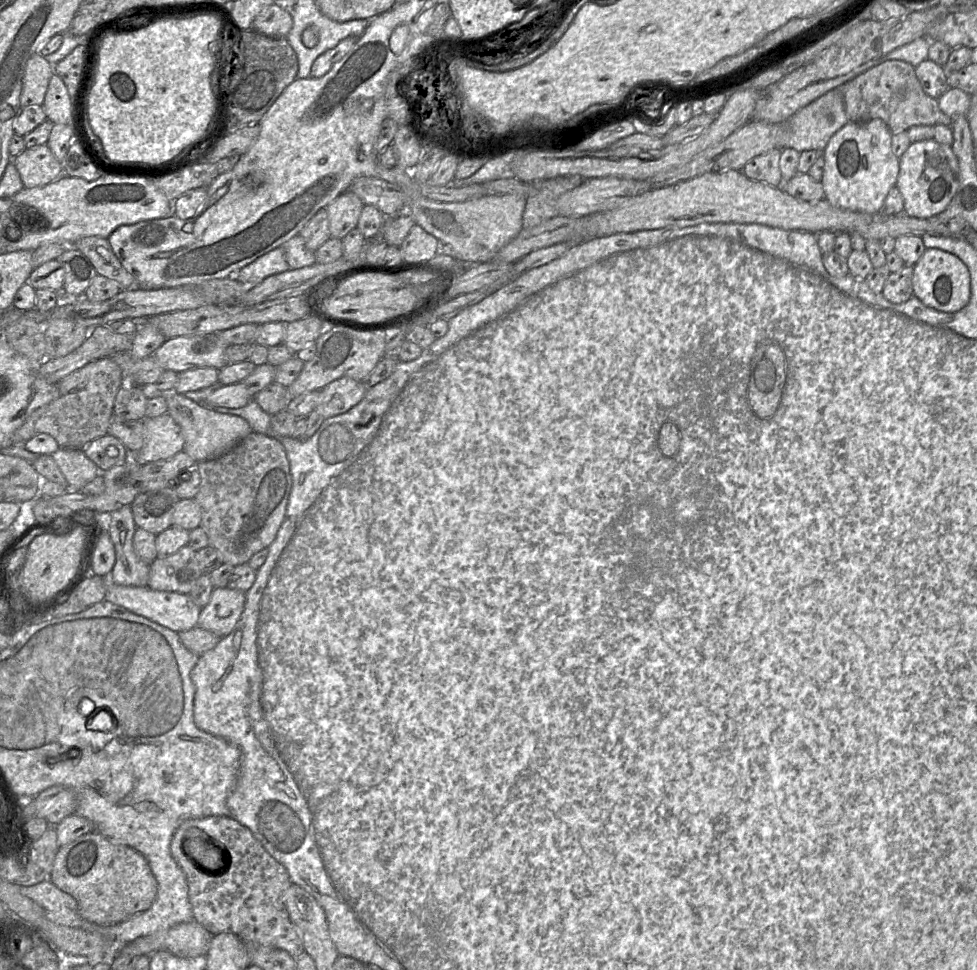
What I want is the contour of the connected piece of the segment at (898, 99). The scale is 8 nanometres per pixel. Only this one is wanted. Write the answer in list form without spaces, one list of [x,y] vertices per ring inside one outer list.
[[[887,60],[843,84],[844,108],[849,121],[866,122],[879,118],[892,133],[907,131],[915,125],[951,126],[952,118],[927,95],[915,73],[915,67],[901,60]]]

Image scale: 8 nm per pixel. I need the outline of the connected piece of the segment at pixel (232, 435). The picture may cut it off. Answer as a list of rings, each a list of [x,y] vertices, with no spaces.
[[[153,391],[152,395],[161,395],[167,401],[168,414],[181,428],[184,437],[183,451],[197,463],[222,456],[253,432],[250,424],[242,417],[219,413],[208,409],[176,391]]]

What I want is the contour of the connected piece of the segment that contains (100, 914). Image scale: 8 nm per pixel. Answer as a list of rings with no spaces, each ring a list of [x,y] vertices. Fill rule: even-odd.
[[[100,832],[86,833],[72,842],[61,846],[55,857],[50,881],[60,890],[77,901],[79,914],[89,922],[100,926],[110,926],[139,914],[153,904],[158,883],[146,858],[135,849],[112,842]]]

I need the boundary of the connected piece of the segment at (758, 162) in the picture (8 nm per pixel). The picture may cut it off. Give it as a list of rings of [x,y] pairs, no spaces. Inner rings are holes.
[[[774,148],[769,152],[756,156],[743,167],[742,172],[750,179],[765,182],[772,187],[783,184],[779,162],[782,149]]]

